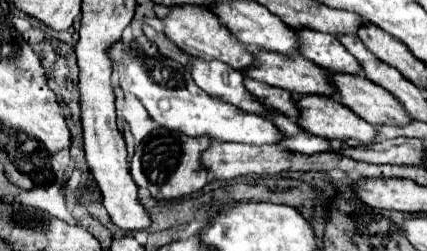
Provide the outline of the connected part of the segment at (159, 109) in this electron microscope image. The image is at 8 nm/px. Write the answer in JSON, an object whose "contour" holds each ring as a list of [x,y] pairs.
{"contour":[[[117,40],[107,50],[113,70],[119,74],[119,86],[123,92],[131,92],[145,106],[149,116],[163,128],[177,130],[187,136],[209,136],[219,142],[243,142],[243,144],[273,144],[281,138],[279,130],[257,114],[243,114],[235,106],[227,106],[203,92],[191,78],[191,72],[171,58],[159,54],[151,40],[123,42]]]}

